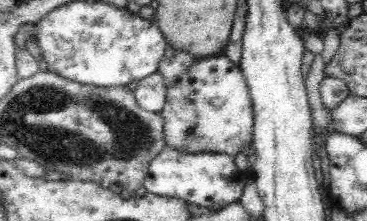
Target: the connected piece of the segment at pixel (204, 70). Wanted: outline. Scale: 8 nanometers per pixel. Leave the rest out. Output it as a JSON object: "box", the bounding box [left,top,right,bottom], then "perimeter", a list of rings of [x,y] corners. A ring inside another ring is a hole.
{"box":[159,55,254,157],"perimeter":[[[225,55],[195,61],[186,75],[168,84],[166,103],[159,114],[163,119],[166,147],[178,150],[180,153],[224,153],[234,157],[242,151],[242,147],[248,141],[252,141],[254,114],[248,86],[241,69],[235,67]]]}

